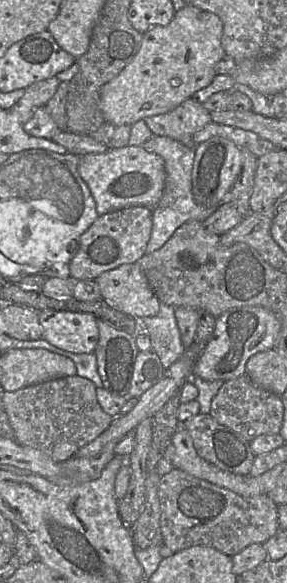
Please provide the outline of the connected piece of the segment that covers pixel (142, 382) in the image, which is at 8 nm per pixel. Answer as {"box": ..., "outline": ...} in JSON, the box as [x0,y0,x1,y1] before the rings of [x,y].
{"box":[127,351,164,398],"outline":[[[139,351],[135,360],[131,378],[131,387],[127,398],[140,398],[149,388],[160,381],[164,374],[159,356],[152,351]]]}

